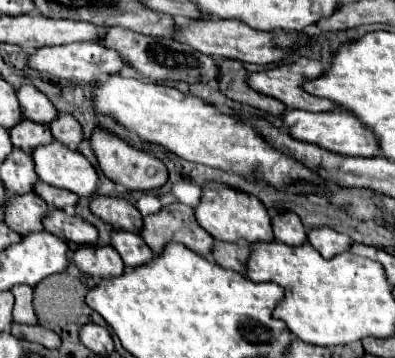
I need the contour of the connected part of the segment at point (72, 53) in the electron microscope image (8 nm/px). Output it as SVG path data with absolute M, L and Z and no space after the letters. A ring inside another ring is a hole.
M73 42L73 44L65 44L65 46L49 46L49 48L37 50L37 54L33 54L29 58L29 66L37 72L45 72L55 78L79 80L81 84L95 84L103 78L109 78L111 74L123 72L129 64L115 50L111 50L107 46L103 48L97 42Z

